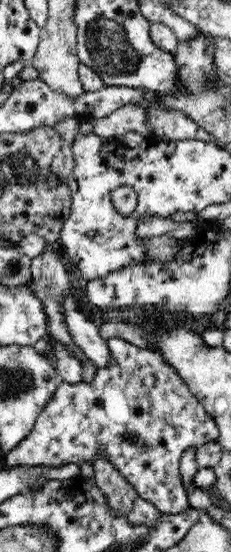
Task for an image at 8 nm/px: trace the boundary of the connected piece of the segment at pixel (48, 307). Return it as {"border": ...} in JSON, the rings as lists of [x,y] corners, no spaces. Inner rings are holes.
{"border":[[[47,242],[47,248],[45,248],[43,254],[32,258],[31,278],[28,280],[27,285],[28,288],[32,288],[35,296],[38,296],[39,300],[43,303],[43,310],[48,316],[49,341],[64,344],[66,349],[72,352],[82,364],[87,362],[86,354],[75,345],[75,341],[73,341],[73,338],[69,335],[69,331],[67,331],[67,323],[65,323],[65,319],[63,319],[63,305],[61,305],[61,300],[63,300],[67,294],[71,295],[71,280],[69,280],[65,266],[59,261],[57,253],[55,253],[53,247],[51,247],[51,243]]]}

